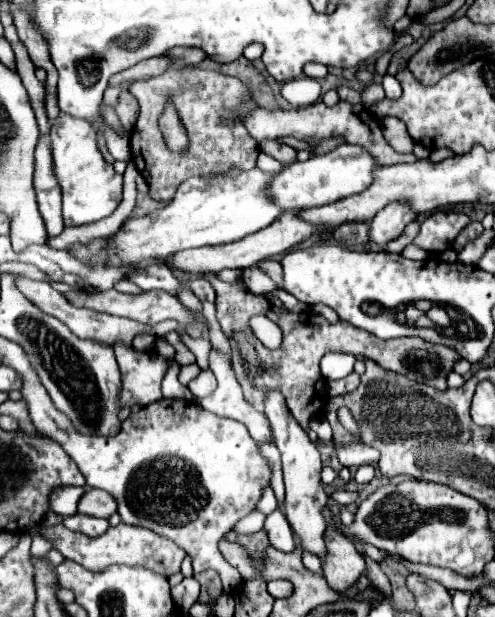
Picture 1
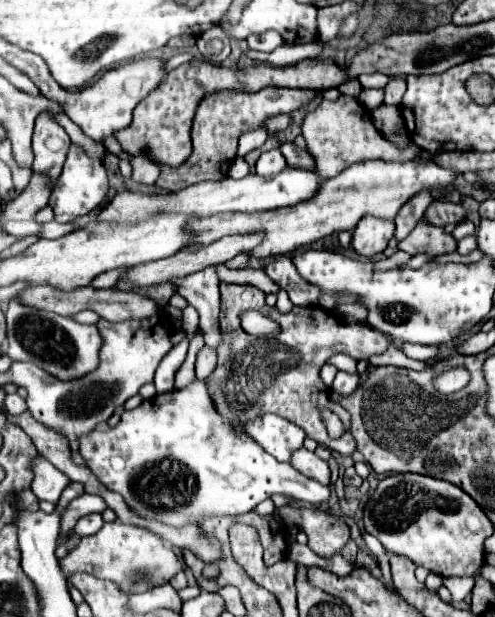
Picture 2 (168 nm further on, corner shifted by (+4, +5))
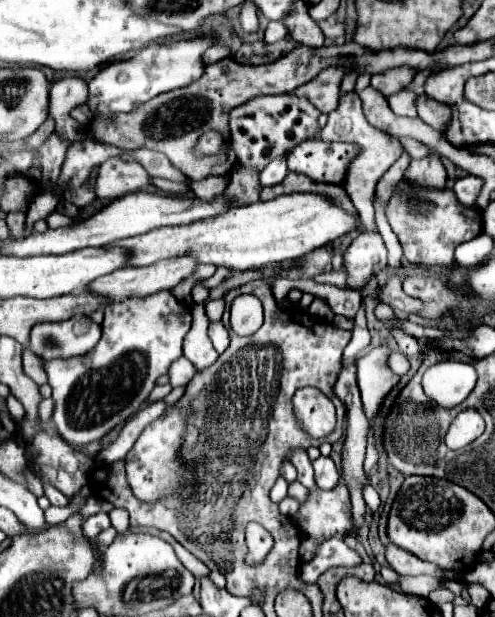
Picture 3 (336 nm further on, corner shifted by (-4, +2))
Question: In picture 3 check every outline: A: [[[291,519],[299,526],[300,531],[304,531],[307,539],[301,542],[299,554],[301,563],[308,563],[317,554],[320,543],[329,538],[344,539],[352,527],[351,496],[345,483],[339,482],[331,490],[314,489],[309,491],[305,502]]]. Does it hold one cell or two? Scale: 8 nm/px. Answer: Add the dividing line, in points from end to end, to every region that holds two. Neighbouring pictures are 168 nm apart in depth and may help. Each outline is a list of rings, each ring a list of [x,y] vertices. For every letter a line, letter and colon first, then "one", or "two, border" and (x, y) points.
A: one

